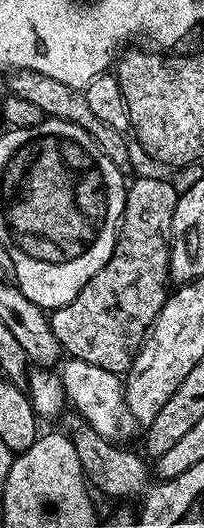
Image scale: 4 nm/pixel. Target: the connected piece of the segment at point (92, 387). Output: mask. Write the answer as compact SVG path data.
M73 359L63 360L61 367L62 381L49 368L39 368L29 374L28 392L35 413L42 419L54 417L61 411L62 400L67 397L87 426L94 428L102 437L116 438L122 429L122 420L128 417L123 378L112 371L104 371L104 367L92 367L92 363Z

